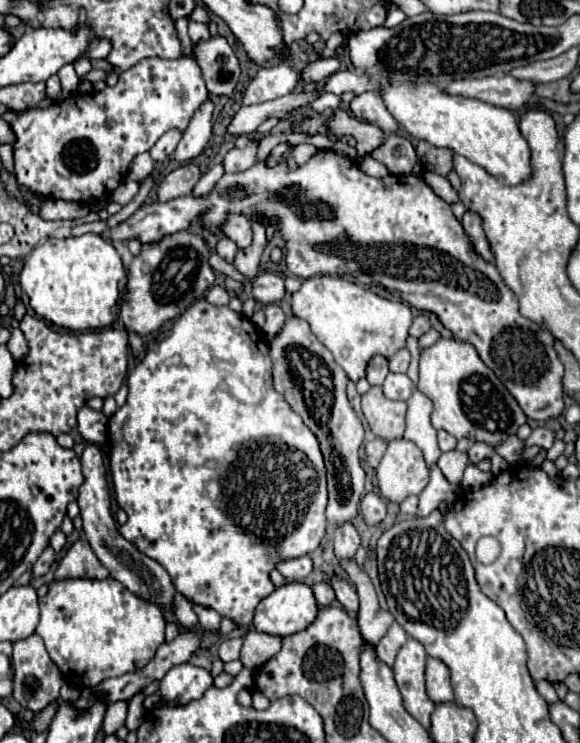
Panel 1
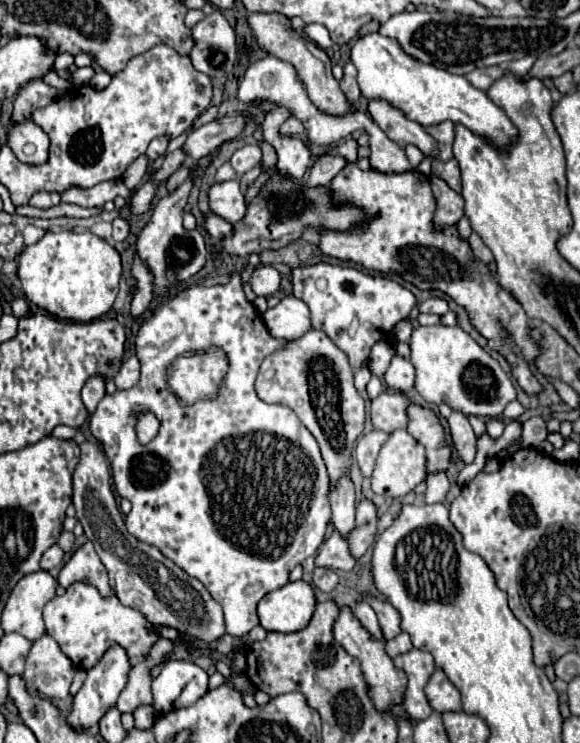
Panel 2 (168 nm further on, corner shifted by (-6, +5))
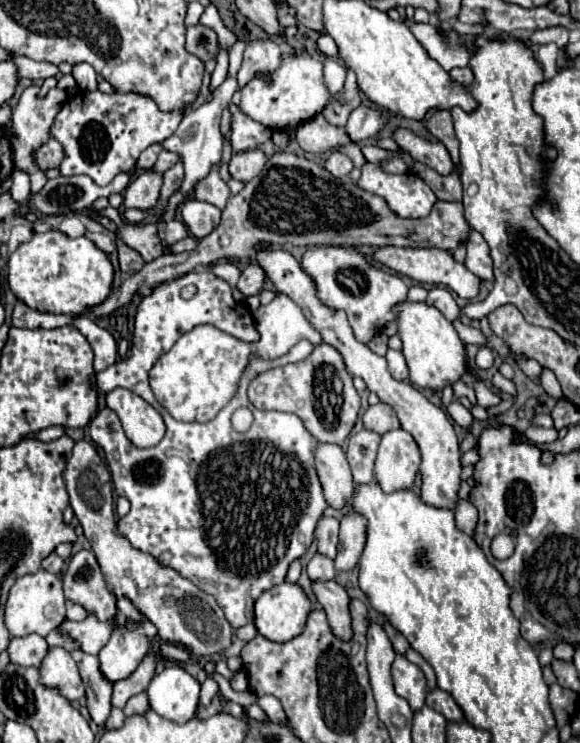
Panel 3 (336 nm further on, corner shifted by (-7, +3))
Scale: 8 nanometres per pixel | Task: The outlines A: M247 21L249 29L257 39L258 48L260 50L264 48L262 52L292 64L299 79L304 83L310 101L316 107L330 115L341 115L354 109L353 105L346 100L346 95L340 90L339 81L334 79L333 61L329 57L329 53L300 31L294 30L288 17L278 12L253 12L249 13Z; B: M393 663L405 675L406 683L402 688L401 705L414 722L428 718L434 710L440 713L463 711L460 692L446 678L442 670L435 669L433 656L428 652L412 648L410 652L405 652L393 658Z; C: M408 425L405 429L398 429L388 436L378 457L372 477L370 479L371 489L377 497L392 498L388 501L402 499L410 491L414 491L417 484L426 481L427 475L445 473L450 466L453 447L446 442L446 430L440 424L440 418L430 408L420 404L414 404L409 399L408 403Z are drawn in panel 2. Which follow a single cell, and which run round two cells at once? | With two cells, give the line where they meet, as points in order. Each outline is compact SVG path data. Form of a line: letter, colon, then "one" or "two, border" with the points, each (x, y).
A: one
B: two, border (435, 669), (424, 686), (425, 698), (433, 710)
C: two, border (405, 428), (424, 449), (425, 470), (427, 474)

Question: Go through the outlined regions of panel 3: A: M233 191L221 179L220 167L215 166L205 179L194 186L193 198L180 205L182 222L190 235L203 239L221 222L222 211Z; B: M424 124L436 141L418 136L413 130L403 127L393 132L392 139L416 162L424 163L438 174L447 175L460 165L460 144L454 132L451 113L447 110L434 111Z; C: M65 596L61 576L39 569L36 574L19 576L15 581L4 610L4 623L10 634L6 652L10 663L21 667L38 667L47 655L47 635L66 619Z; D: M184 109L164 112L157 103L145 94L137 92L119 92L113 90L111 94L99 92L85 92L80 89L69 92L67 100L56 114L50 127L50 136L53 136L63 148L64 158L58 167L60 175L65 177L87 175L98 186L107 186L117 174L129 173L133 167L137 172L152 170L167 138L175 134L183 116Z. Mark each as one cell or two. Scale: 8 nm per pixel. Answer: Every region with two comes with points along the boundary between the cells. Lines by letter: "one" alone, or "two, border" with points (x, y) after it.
A: two, border (193, 198), (212, 203), (222, 210)
B: two, border (436, 141), (438, 140), (444, 146), (454, 167)
C: two, border (10, 637), (26, 635), (28, 633), (38, 633), (45, 637)
D: two, border (161, 143), (155, 142), (149, 145), (136, 159), (136, 166)

